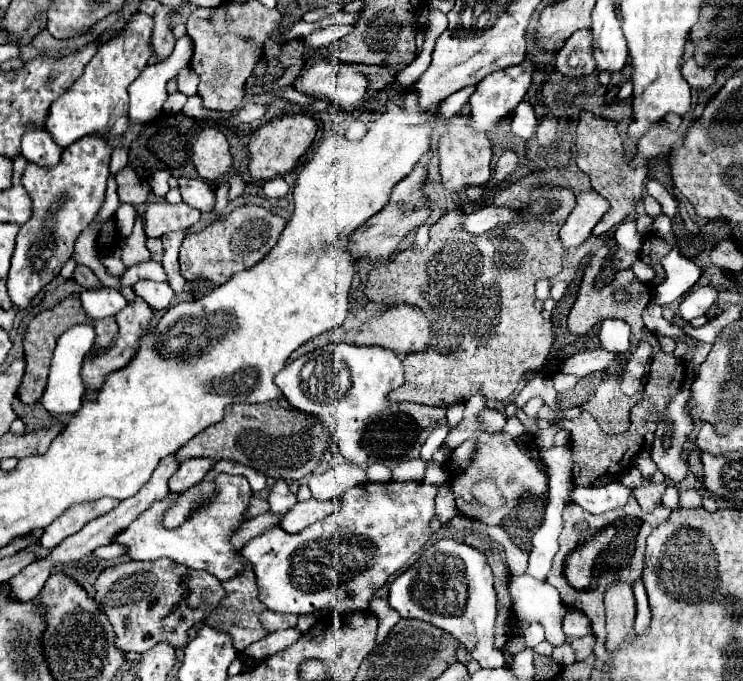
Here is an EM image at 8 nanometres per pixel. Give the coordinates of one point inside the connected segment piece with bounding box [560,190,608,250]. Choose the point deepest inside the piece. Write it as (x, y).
(590, 208)

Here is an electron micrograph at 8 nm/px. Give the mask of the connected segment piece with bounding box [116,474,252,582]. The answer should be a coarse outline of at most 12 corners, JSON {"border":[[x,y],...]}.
{"border":[[220,474],[180,528],[160,526],[178,494],[116,536],[132,560],[172,558],[218,580],[244,572],[230,542],[252,490]]}

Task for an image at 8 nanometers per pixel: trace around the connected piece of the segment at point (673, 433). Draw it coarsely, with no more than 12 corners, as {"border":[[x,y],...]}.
{"border":[[688,390],[660,416],[650,458],[672,482],[688,474],[684,444],[692,432]]}

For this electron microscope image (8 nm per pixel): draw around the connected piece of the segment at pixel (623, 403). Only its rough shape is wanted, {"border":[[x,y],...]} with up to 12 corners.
{"border":[[616,362],[581,408],[606,434],[630,426],[630,410],[642,398],[620,390]]}

